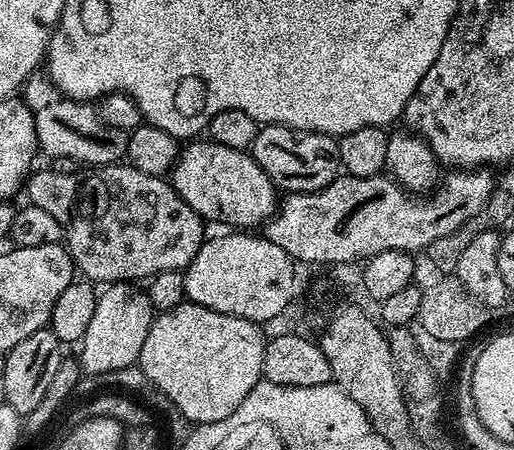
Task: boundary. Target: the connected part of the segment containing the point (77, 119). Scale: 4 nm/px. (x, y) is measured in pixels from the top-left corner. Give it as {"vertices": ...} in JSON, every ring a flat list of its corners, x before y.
{"vertices":[[31,77,26,80,24,102,34,112,36,137,43,156,50,155,51,160,72,157,80,165,89,165,91,168,118,165,126,159,127,132,106,127,102,123,102,118,98,116,97,110,89,102,69,99,50,82,49,78,38,78]]}

